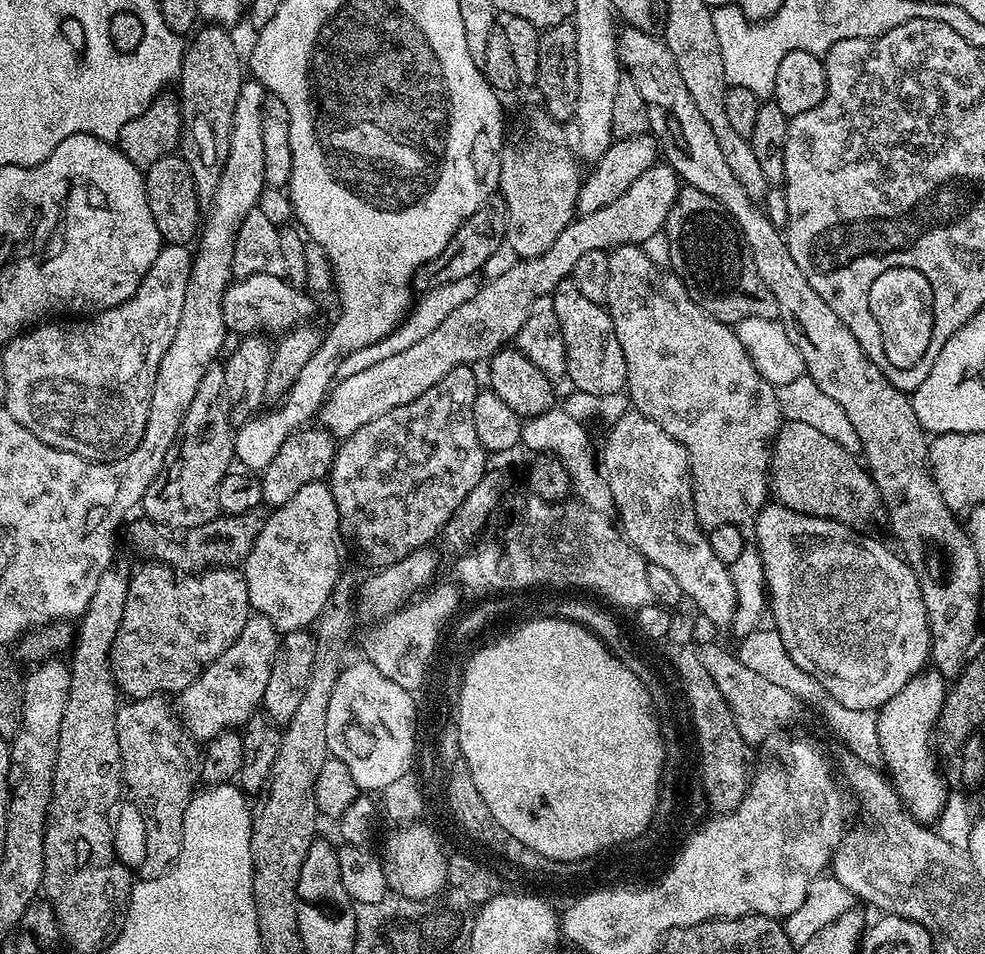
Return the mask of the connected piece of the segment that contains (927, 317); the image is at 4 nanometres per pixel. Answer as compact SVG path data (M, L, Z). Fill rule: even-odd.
M894 270L880 280L880 292L874 297L880 304L880 332L884 332L886 358L893 369L914 366L930 343L932 329L932 291L922 274Z

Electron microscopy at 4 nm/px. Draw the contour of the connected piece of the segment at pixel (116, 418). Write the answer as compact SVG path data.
M165 243L161 247L158 258L154 258L154 266L150 266L146 278L142 278L136 293L126 302L119 304L117 308L107 308L105 312L99 313L95 318L85 319L88 320L85 324L52 324L56 322L44 322L7 341L5 348L8 349L4 352L2 366L6 370L6 407L8 413L14 417L21 427L28 430L30 434L37 436L46 446L70 454L78 454L84 460L111 462L120 459L121 456L136 448L144 433L144 427L148 424L148 411L150 410L152 391L156 385L158 366L162 362L166 350L170 350L170 342L174 342L174 334L178 334L178 318L182 314L182 306L186 302L186 286L192 277L193 259L194 252L191 247L183 244Z

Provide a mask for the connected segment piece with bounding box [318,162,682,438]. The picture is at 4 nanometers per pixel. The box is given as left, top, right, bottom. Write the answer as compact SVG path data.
M655 163L637 181L634 181L624 194L615 198L614 202L610 202L609 205L594 211L594 213L586 213L573 219L572 223L566 226L566 230L562 230L562 234L558 236L554 246L550 246L550 250L537 256L517 259L515 261L517 264L510 265L501 276L494 277L486 286L485 284L480 286L474 298L463 303L462 306L458 306L445 321L433 328L426 338L415 342L414 346L410 346L409 349L394 354L393 357L375 363L374 366L362 370L361 373L347 373L343 377L345 380L342 382L340 380L331 389L327 399L321 405L318 413L319 427L333 437L350 438L359 428L366 426L366 422L374 422L374 418L378 418L398 406L406 406L406 402L414 402L414 398L426 394L426 390L430 390L430 386L442 382L442 378L446 378L446 374L450 374L450 370L463 364L475 365L477 363L475 360L481 360L481 362L491 360L495 352L500 351L509 342L515 341L518 330L522 330L522 322L526 322L526 314L530 314L530 306L534 306L534 298L549 295L563 280L569 279L574 266L578 266L578 258L582 258L582 254L590 254L590 250L602 252L619 248L621 244L644 246L647 245L646 242L651 236L657 235L659 237L681 187L682 181L671 163Z

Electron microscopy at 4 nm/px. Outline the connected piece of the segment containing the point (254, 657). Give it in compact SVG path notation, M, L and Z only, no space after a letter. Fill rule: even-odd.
M249 615L235 642L193 684L179 693L178 716L193 741L212 740L218 734L239 729L251 716L257 715L266 694L266 682L277 647L278 633L272 623L265 616Z

